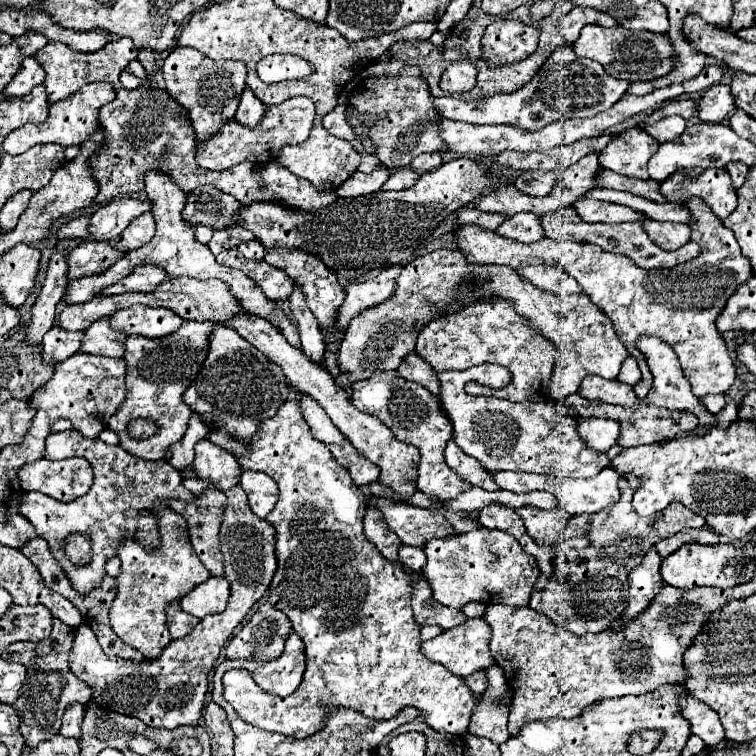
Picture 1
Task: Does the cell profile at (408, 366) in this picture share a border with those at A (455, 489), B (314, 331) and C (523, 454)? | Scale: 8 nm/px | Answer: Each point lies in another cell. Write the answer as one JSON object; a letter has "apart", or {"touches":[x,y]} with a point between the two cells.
{"A":{"touches":[419,384]},"B":"apart","C":{"touches":[438,383]}}

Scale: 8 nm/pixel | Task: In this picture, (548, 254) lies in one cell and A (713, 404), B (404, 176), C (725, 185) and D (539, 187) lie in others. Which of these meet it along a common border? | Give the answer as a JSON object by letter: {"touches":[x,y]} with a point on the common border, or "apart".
{"A":{"touches":[712,393]},"B":"apart","C":{"touches":[706,203]},"D":"apart"}

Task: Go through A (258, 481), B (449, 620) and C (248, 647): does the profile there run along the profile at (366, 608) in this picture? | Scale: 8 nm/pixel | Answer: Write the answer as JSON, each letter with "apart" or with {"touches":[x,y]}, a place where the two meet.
{"A":{"touches":[275,484]},"B":{"touches":[410,603]},"C":{"touches":[284,613]}}

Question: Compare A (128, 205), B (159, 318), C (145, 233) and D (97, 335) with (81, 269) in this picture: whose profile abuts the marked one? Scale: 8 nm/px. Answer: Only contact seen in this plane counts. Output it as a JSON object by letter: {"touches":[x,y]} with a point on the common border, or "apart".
{"A":{"touches":[97,240]},"B":"apart","C":{"touches":[115,248]},"D":"apart"}

